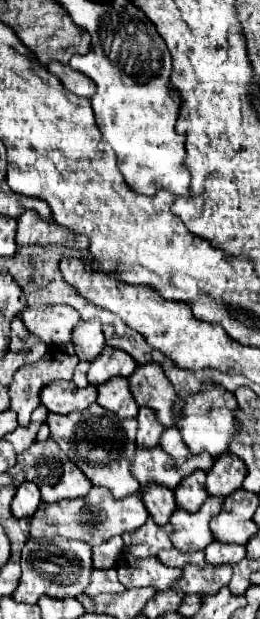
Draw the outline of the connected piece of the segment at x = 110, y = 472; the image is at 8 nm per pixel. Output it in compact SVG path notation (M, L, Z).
M93 403L89 411L73 413L73 415L47 415L47 425L51 429L51 439L73 459L73 463L87 475L93 485L105 487L113 497L121 499L125 495L133 495L139 491L137 479L133 479L131 463L135 455L135 419L119 419L117 415L105 411L99 403Z

